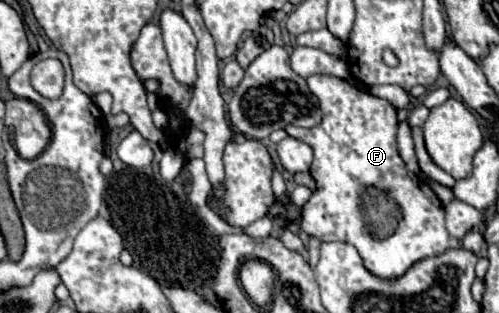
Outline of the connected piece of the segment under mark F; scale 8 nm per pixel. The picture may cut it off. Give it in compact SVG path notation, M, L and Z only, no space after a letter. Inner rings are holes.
M313 74L307 78L307 84L319 100L323 120L313 128L285 128L289 136L313 148L313 164L309 172L317 188L303 206L303 232L315 236L319 242L353 244L363 258L365 268L383 280L397 280L397 276L403 276L417 264L417 260L423 260L425 256L441 256L449 248L457 248L459 240L449 236L445 228L445 212L439 198L425 182L419 182L415 174L407 172L405 162L397 152L395 134L399 120L395 106L337 76ZM365 186L375 186L375 190L363 192L359 202L359 192ZM377 188L387 188L389 194ZM361 212L373 238L367 234L367 224Z

